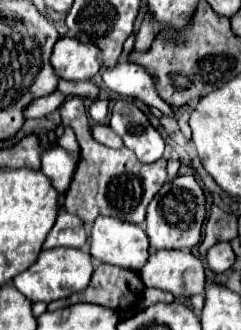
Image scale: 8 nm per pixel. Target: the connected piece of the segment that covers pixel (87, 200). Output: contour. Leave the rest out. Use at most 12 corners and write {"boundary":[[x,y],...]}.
{"boundary":[[81,97],[61,105],[81,159],[63,199],[85,227],[99,215],[143,225],[167,161],[145,165],[89,133]]}

